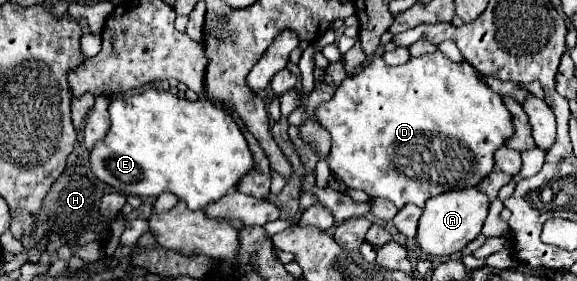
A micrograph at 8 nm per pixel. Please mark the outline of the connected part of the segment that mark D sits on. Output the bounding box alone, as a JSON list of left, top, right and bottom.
[314,51,514,209]

